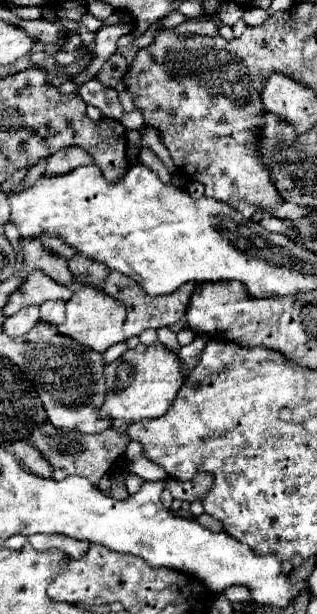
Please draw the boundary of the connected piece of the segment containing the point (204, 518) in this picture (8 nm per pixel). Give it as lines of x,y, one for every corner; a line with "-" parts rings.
208,514
198,516
198,518
196,518
196,522
200,522
204,528
208,528
208,530
212,530
212,532
226,532
226,530
224,530
224,526
222,526
222,522
220,522
220,520
216,520
216,518
212,518
212,516
208,516

